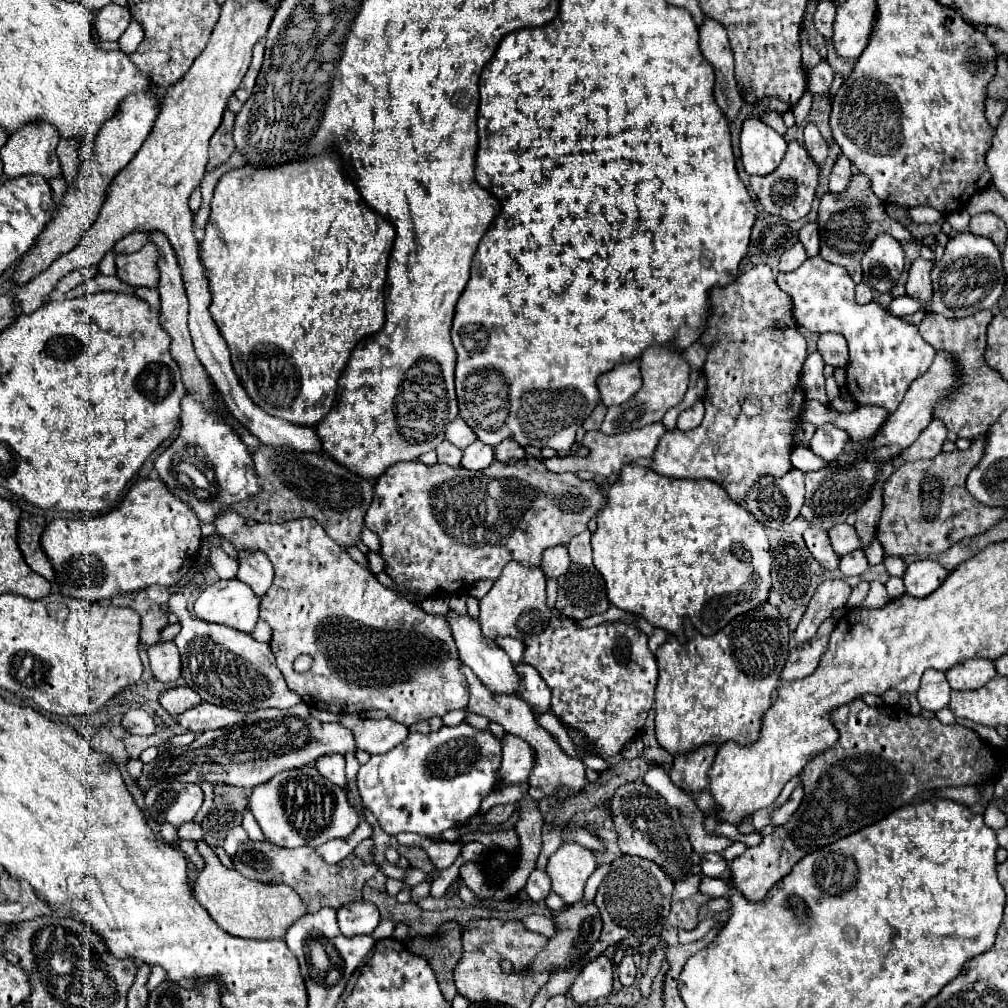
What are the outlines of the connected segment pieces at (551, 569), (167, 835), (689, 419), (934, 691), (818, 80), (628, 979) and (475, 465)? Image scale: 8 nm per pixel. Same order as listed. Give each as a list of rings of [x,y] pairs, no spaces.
[[[559,544],[555,548],[545,550],[541,570],[547,574],[547,578],[557,578],[557,576],[565,574],[569,570],[569,566],[571,566],[571,558],[569,558],[567,544]]]
[[[157,824],[157,828],[159,828],[159,832],[161,832],[161,836],[163,836],[165,842],[169,842],[169,844],[179,842],[177,828],[175,828],[175,826],[171,826],[171,824]]]
[[[699,400],[699,402],[695,402],[691,408],[687,408],[687,410],[683,410],[681,414],[679,414],[679,418],[677,418],[677,428],[679,430],[693,430],[693,428],[697,428],[699,424],[701,424],[701,420],[703,420],[703,402]]]
[[[927,670],[921,678],[921,688],[917,692],[919,704],[925,710],[937,712],[949,704],[951,686],[945,680],[945,672],[939,670]]]
[[[821,60],[811,72],[809,72],[809,92],[825,96],[827,100],[831,98],[831,82],[833,82],[833,68],[829,66],[827,60]]]
[[[631,954],[623,956],[623,960],[619,962],[619,980],[621,980],[621,984],[631,986],[633,980],[635,980],[635,972],[637,972],[637,968],[635,968],[633,956]]]
[[[477,440],[475,444],[467,446],[461,458],[461,466],[467,470],[483,470],[487,468],[487,464],[491,464],[495,460],[493,456],[493,448],[483,444],[481,440]]]

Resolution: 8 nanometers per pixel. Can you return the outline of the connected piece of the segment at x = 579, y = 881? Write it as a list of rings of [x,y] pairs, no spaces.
[[[565,842],[547,864],[547,874],[553,884],[553,892],[559,894],[567,904],[575,904],[583,898],[587,878],[595,872],[597,858],[591,850],[577,842]]]

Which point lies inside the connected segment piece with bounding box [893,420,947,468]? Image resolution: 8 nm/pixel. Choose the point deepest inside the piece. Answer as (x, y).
(928, 445)

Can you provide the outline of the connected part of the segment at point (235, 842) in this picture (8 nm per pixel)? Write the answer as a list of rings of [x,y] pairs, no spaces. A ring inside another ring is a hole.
[[[237,826],[237,828],[231,828],[229,832],[227,832],[227,836],[225,836],[225,842],[223,842],[223,848],[225,848],[225,852],[229,854],[229,856],[233,856],[235,852],[237,852],[237,848],[243,844],[243,842],[247,842],[247,832],[245,832],[245,828],[243,826]]]

